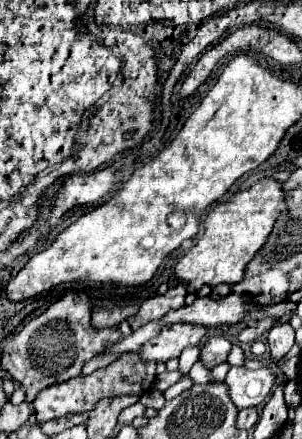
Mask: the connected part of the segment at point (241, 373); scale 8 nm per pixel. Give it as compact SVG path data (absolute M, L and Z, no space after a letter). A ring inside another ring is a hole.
M231 367L225 379L231 399L239 409L257 407L265 397L271 393L275 383L275 375L271 369L245 369L245 367Z

